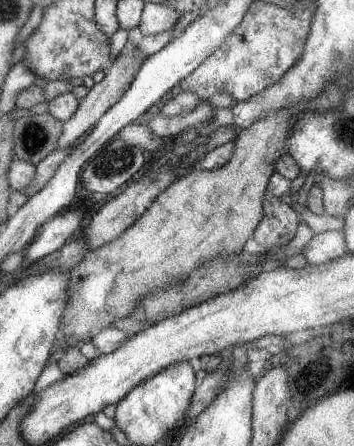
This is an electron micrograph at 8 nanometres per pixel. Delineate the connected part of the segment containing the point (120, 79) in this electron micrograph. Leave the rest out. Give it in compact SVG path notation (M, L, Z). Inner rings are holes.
M129 43L115 58L111 69L105 74L104 79L97 84L89 83L90 91L88 95L79 101L79 107L75 110L74 116L63 123L62 134L57 141L57 148L74 147L92 130L93 126L100 120L100 117L111 106L114 106L114 103L117 103L120 97L124 96L124 93L130 88L136 73L140 70L146 58L148 58L146 53Z

